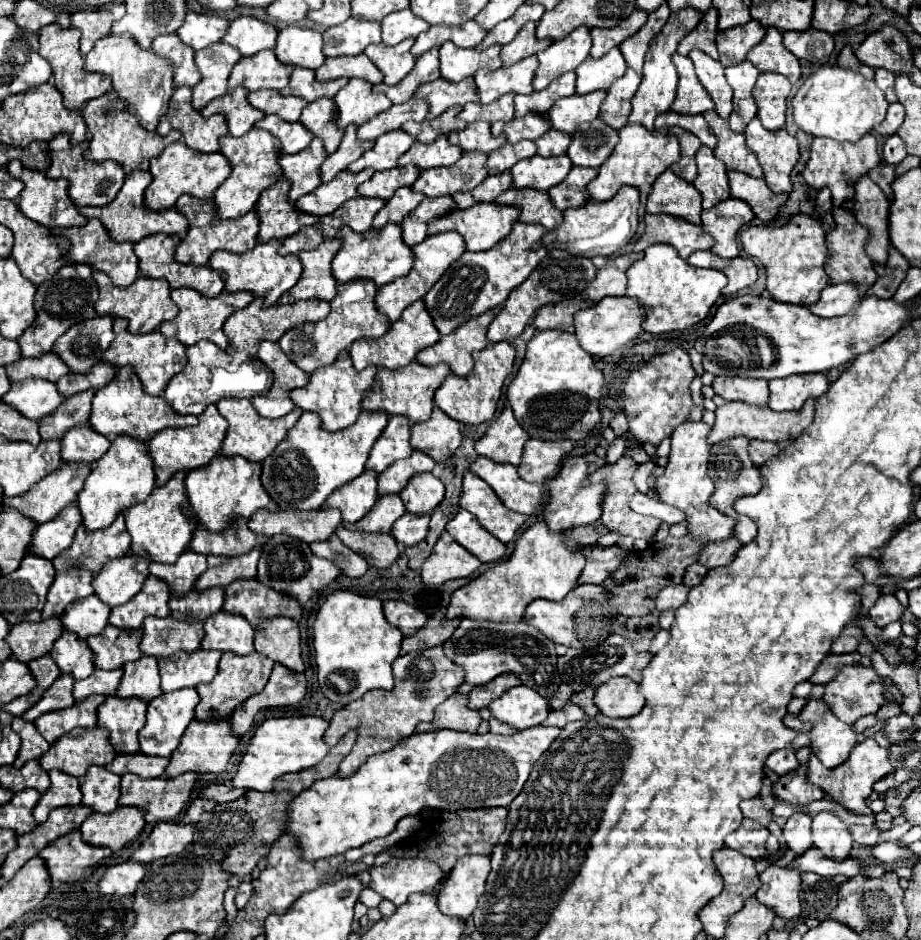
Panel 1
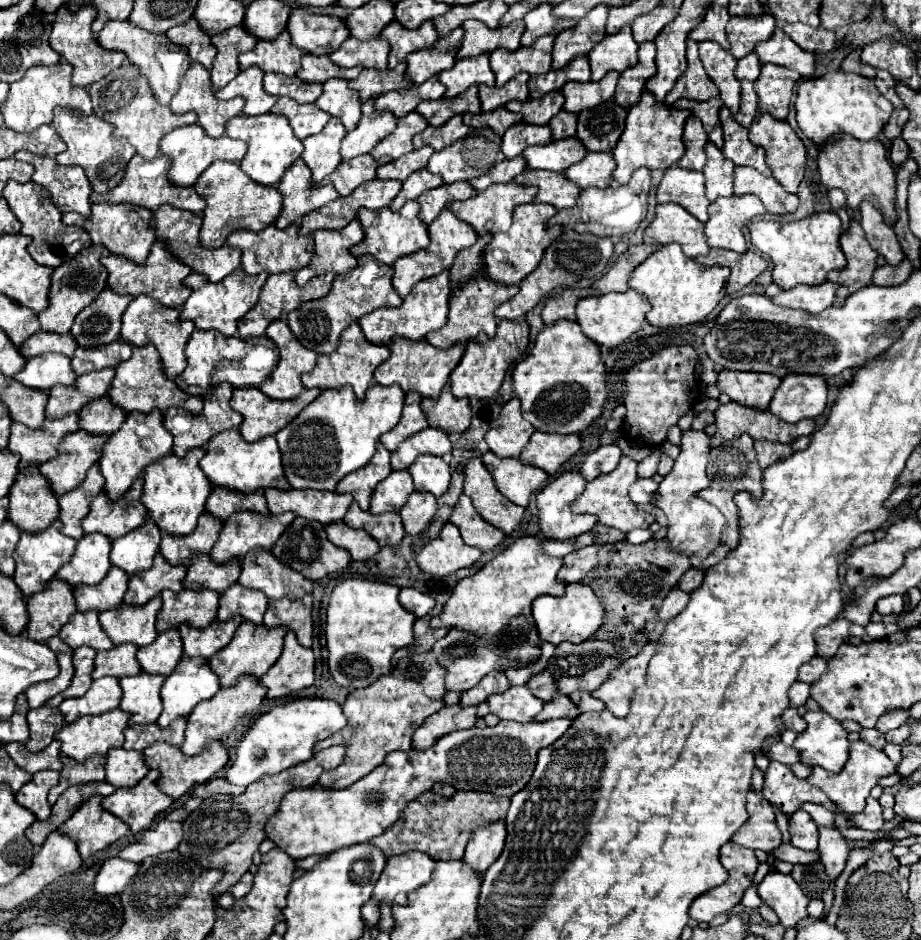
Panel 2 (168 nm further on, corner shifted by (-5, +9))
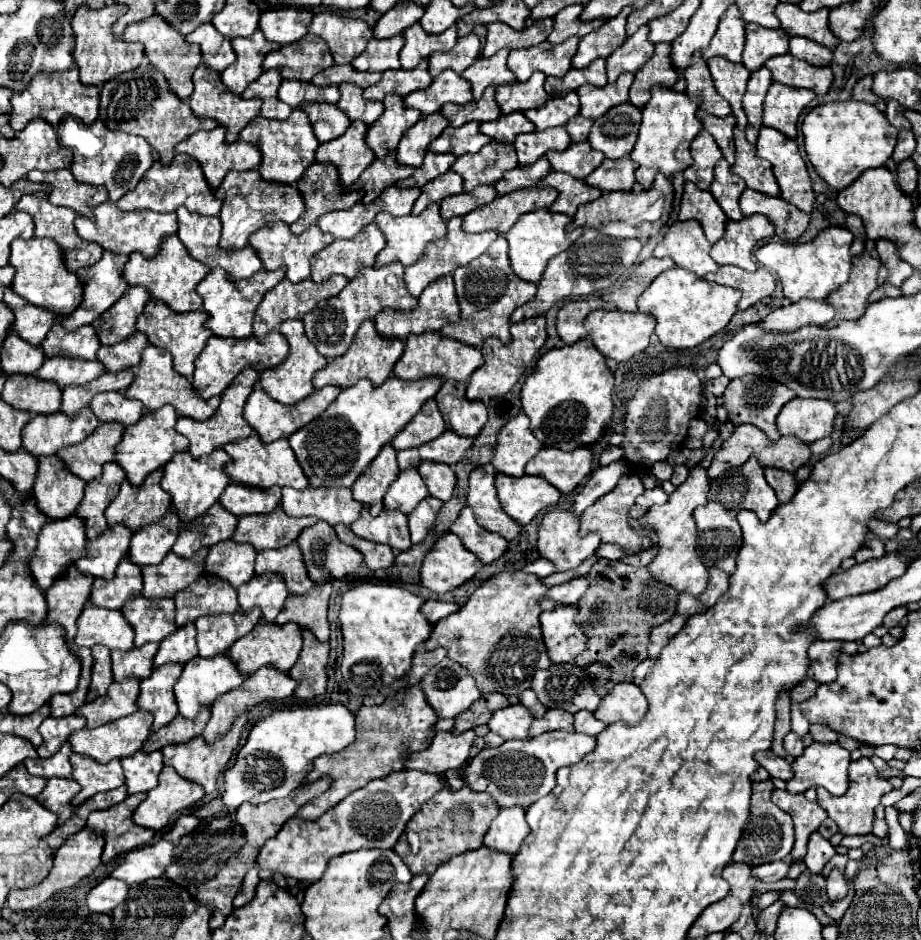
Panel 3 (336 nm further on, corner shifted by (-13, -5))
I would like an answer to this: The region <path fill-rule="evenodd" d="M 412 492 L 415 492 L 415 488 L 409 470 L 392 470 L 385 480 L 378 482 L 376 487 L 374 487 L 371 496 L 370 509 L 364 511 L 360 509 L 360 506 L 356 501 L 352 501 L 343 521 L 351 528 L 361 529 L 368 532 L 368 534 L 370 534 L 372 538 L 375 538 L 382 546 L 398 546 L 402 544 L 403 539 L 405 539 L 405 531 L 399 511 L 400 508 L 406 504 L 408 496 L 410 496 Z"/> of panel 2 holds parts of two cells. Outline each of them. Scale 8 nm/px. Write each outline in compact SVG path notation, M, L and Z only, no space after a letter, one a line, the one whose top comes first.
M392 470L385 480L378 482L374 487L369 512L371 514L399 512L412 492L415 492L415 488L409 470Z
M352 501L343 521L351 528L368 532L382 546L395 547L402 544L405 539L405 531L399 512L371 514L369 510L360 509L356 501Z

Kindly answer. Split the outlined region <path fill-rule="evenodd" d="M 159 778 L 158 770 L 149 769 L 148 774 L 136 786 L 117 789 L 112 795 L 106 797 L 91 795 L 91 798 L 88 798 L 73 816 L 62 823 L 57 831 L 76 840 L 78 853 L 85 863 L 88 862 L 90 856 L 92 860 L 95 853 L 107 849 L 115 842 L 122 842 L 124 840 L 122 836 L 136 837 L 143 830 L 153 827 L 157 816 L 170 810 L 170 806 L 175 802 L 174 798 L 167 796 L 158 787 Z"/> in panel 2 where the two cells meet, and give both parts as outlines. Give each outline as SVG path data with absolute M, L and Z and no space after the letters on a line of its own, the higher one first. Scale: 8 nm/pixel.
M149 769L136 786L117 789L102 799L103 808L126 822L134 837L153 827L157 816L168 812L175 802L158 787L159 778L158 770Z
M91 795L73 816L57 828L57 831L76 840L78 853L85 863L100 850L122 842L122 836L132 836L126 822L103 808L102 799L102 795Z

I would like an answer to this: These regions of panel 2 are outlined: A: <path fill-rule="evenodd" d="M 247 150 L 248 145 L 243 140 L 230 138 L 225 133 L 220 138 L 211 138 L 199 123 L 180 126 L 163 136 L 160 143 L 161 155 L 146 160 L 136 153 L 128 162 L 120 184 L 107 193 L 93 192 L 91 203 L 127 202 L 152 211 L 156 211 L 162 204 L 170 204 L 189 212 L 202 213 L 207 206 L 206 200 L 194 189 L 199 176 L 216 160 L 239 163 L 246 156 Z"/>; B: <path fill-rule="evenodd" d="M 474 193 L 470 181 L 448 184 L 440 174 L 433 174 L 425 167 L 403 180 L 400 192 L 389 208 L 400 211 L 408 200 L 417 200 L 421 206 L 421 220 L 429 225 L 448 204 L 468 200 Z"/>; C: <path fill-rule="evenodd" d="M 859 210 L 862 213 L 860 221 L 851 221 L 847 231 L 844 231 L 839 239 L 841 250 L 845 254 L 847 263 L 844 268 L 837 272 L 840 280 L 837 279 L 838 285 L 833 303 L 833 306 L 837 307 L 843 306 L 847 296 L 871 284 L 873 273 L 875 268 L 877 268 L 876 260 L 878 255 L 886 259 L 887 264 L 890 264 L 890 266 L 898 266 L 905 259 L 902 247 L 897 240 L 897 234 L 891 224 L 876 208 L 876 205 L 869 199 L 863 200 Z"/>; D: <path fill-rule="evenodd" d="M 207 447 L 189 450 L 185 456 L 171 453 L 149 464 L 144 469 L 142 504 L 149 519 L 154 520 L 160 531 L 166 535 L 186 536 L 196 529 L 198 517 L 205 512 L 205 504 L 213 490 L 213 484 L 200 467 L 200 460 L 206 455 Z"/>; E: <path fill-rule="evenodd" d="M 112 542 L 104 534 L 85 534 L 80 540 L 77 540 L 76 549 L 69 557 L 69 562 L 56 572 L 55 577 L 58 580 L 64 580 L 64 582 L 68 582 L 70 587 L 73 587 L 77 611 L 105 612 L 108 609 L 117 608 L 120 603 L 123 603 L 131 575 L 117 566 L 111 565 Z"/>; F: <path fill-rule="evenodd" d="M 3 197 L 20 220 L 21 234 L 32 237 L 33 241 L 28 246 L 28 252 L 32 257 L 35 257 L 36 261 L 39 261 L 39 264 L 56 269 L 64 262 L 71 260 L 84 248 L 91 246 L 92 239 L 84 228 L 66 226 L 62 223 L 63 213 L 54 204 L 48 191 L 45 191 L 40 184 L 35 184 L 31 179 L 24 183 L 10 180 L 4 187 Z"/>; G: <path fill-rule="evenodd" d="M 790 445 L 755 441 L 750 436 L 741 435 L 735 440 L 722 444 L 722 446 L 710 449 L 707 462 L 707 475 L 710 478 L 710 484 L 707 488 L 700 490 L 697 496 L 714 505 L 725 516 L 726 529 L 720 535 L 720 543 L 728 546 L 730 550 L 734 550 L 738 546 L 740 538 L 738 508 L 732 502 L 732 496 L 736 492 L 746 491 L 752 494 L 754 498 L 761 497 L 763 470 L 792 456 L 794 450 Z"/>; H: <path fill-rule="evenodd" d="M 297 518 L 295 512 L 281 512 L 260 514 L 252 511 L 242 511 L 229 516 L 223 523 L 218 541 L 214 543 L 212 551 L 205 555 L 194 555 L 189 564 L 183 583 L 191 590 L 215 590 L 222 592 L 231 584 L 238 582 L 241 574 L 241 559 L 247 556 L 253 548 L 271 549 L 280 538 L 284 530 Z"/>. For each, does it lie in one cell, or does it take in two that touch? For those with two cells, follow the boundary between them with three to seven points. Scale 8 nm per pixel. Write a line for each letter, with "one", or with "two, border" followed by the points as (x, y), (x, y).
A: two, border (161, 155), (166, 155), (170, 159), (167, 176), (173, 183), (193, 186)
B: two, border (444, 183), (425, 190), (417, 199)
C: two, border (860, 221), (859, 224), (867, 242), (878, 254)
D: one
E: two, border (111, 565), (103, 578), (96, 583), (78, 583), (73, 587)
F: one
G: two, border (754, 440), (752, 446), (756, 461), (762, 470)
H: two, border (209, 553), (219, 563), (226, 562), (230, 558), (240, 559)

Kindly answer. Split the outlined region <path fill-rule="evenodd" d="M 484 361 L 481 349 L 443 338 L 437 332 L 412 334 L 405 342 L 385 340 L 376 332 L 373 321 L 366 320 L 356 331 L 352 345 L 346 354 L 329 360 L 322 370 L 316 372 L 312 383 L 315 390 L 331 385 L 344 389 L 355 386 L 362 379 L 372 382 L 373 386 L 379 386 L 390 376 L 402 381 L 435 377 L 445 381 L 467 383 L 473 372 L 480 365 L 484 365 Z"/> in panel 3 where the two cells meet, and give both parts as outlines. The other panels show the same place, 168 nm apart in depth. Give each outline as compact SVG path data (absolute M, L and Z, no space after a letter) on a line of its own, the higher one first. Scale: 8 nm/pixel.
M366 320L356 331L352 345L343 356L329 360L328 364L319 372L316 372L312 379L313 388L321 390L326 386L346 387L355 386L359 380L366 379L372 382L373 386L379 386L393 376L393 366L400 359L405 348L405 342L401 340L385 340L375 330L373 321Z
M429 331L425 334L412 334L406 338L403 354L393 366L393 377L402 381L435 377L445 381L467 383L473 372L480 365L484 365L484 361L481 349L443 338L439 333Z

